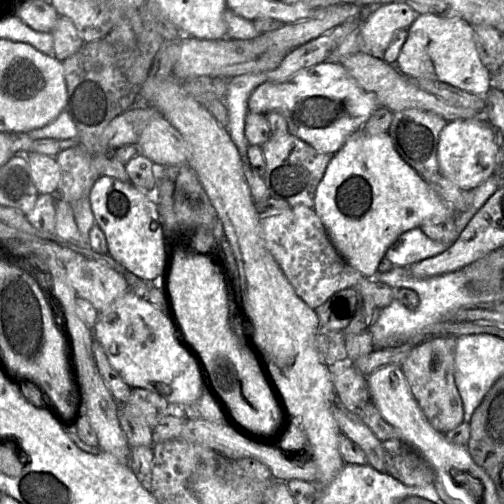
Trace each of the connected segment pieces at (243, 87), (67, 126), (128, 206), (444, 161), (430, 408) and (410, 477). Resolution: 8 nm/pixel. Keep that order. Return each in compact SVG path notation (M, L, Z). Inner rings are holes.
M268 72L251 73L228 79L226 99L224 101L228 112L227 131L245 162L248 159L248 142L244 134L245 117L248 112L248 98L251 92L268 80Z
M62 111L58 117L46 126L29 131L33 140L53 138L58 140L60 151L78 145L78 130L67 111Z
M103 175L94 183L89 200L95 221L105 235L109 255L142 280L162 276L166 248L154 192L143 192L132 183Z
M485 118L447 122L438 142L440 173L463 190L472 190L494 174L497 161L496 130Z
M457 337L428 339L415 346L400 367L411 392L432 427L446 433L463 422L463 403L454 379Z
M400 438L381 442L386 472L406 486L427 486L433 484L434 471L410 444Z

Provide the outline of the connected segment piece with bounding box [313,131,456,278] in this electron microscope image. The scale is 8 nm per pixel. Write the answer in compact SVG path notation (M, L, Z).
M357 131L333 154L315 192L314 210L340 255L364 277L374 278L388 248L406 231L421 227L426 220L444 222L456 211L397 152L389 133L369 135Z

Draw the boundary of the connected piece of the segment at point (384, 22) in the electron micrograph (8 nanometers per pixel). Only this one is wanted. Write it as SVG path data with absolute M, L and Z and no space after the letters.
M404 2L378 6L359 28L360 52L382 58L395 32L408 29L417 13Z

